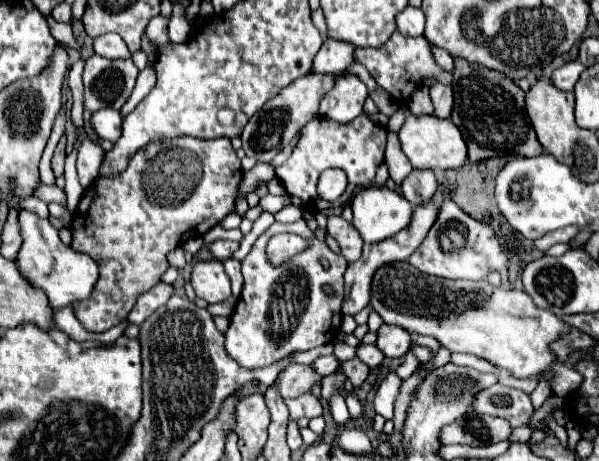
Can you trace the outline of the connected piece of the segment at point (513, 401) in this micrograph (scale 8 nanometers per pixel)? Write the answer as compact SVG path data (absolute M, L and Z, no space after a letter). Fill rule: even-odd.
M495 384L491 388L481 390L473 400L473 410L475 414L505 418L511 424L511 428L527 424L527 420L535 412L531 398L525 392L507 388L503 384Z

